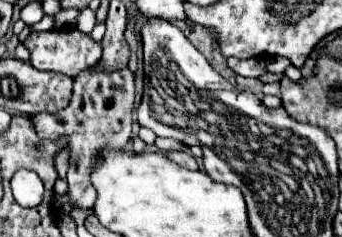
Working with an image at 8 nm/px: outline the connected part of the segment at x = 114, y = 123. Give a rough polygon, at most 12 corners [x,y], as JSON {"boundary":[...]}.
{"boundary":[[84,70],[70,104],[36,114],[40,138],[68,134],[72,208],[94,206],[88,172],[132,136],[134,76]]}

